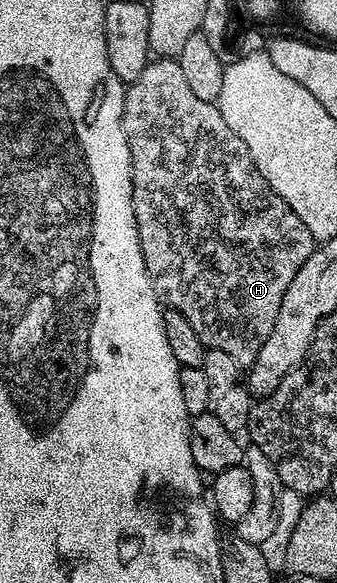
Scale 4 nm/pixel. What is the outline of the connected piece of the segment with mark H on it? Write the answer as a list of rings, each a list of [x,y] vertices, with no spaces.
[[[170,57],[149,60],[142,75],[138,75],[138,79],[134,79],[127,86],[122,125],[132,156],[132,206],[138,227],[138,239],[142,247],[142,259],[146,263],[146,275],[154,287],[156,298],[160,300],[161,306],[178,311],[178,315],[189,321],[198,339],[202,339],[205,350],[226,351],[226,355],[230,355],[230,359],[237,361],[240,366],[252,366],[254,359],[258,359],[258,351],[262,351],[262,343],[270,339],[270,330],[274,328],[274,319],[278,319],[278,307],[282,307],[282,295],[286,295],[286,287],[290,287],[294,275],[298,275],[298,267],[302,267],[302,263],[310,259],[313,249],[317,248],[316,238],[310,235],[310,231],[306,231],[306,223],[302,223],[302,219],[294,215],[292,208],[272,190],[270,183],[262,179],[246,143],[242,143],[242,139],[238,139],[238,135],[230,131],[226,119],[222,119],[219,104],[198,99],[198,95],[190,91],[182,75],[179,60]]]

